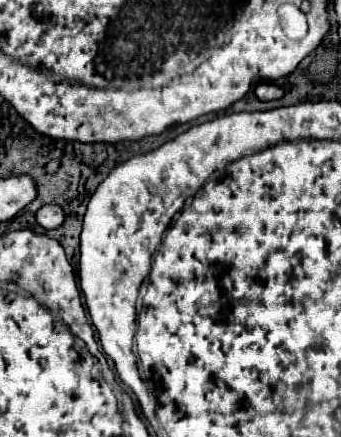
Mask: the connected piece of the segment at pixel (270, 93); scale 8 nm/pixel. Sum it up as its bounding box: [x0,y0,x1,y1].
[254,83,284,101]

